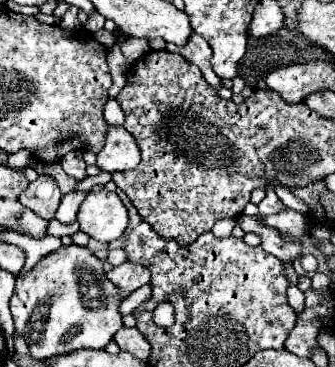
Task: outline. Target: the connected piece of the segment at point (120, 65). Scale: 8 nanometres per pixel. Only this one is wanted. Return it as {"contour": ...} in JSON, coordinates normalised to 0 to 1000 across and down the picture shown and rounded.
{"contour":[[[343,120],[343,125],[325,131],[319,174],[325,174],[325,191],[331,191],[331,213],[337,213],[337,234],[325,240],[325,267],[343,272],[343,262],[373,234],[373,196],[379,196],[379,169],[373,169],[373,158],[361,147],[355,120]]]}

